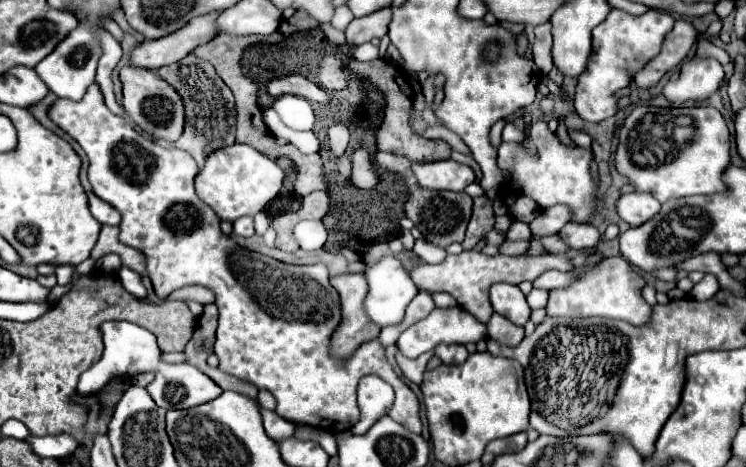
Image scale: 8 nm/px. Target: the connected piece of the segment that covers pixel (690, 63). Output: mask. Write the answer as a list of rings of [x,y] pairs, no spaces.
[[[688,59],[682,65],[680,77],[668,81],[662,95],[678,105],[684,101],[704,101],[708,99],[724,79],[724,69],[716,59]]]

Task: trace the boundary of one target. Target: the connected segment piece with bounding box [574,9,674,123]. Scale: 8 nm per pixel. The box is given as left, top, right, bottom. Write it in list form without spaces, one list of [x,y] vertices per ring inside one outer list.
[[[612,9],[608,17],[592,31],[592,55],[588,69],[580,75],[576,85],[576,111],[584,121],[600,123],[618,113],[616,93],[630,85],[634,75],[654,59],[664,43],[664,37],[672,31],[674,17],[670,13],[648,9],[644,15],[630,15],[622,9]]]

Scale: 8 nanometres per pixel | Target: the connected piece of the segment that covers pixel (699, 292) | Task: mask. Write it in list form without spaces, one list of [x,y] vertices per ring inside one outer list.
[[[706,275],[700,283],[694,285],[694,289],[690,291],[690,295],[692,295],[696,301],[708,301],[708,299],[712,299],[712,297],[718,293],[718,289],[720,289],[720,285],[718,285],[716,277]]]

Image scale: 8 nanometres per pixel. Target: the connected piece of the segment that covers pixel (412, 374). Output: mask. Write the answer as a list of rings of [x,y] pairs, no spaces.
[[[430,351],[430,353],[424,353],[424,355],[416,357],[416,359],[406,359],[406,357],[402,357],[400,353],[396,353],[396,361],[398,361],[398,365],[400,365],[404,377],[410,379],[412,383],[420,385],[420,383],[422,383],[422,375],[424,375],[424,371],[426,371],[426,363],[428,363],[428,359],[430,359],[432,355],[434,355],[434,353]]]

